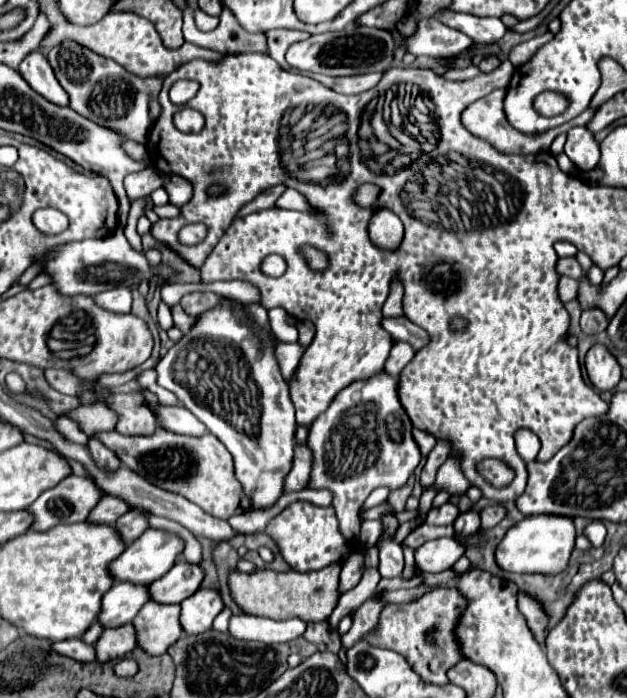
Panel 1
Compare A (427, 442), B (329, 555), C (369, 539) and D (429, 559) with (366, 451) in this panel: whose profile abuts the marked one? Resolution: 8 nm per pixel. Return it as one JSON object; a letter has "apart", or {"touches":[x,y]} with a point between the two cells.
{"A":{"touches":[416,442]},"B":{"touches":[339,526]},"C":{"touches":[359,530]},"D":"apart"}

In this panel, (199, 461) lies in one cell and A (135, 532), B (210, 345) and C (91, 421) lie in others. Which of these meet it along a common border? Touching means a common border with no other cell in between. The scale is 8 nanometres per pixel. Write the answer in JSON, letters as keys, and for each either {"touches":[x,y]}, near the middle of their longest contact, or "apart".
{"A":"apart","B":{"touches":[233,462]},"C":{"touches":[106,431]}}

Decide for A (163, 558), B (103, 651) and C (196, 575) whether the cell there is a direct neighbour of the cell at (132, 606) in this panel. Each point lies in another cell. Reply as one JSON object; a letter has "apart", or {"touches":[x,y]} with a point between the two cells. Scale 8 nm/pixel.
{"A":{"touches":[132,582]},"B":{"touches":[120,625]},"C":{"touches":[149,593]}}

